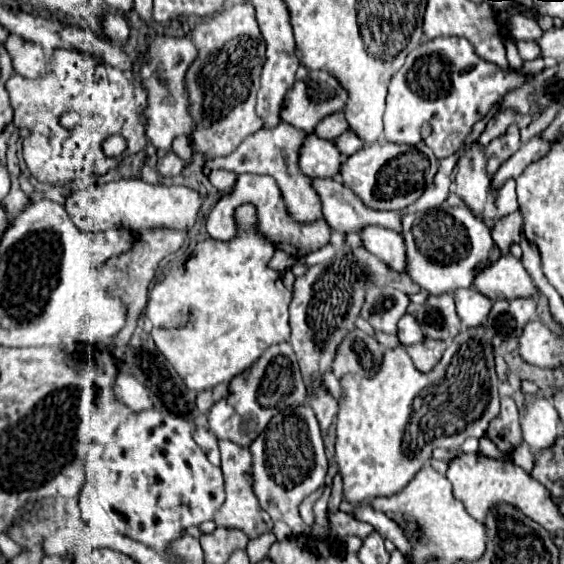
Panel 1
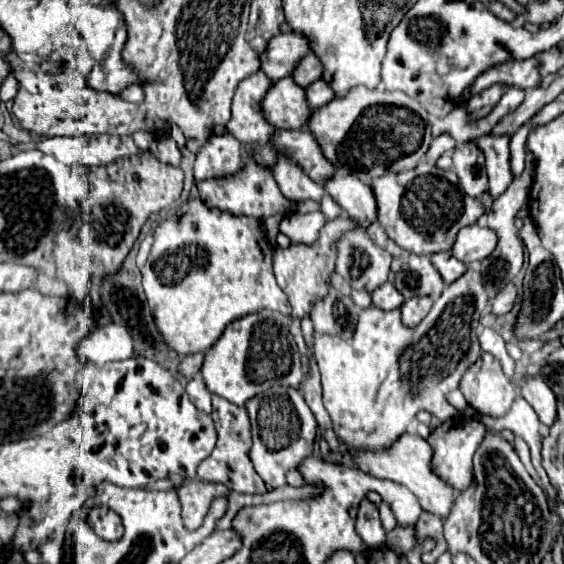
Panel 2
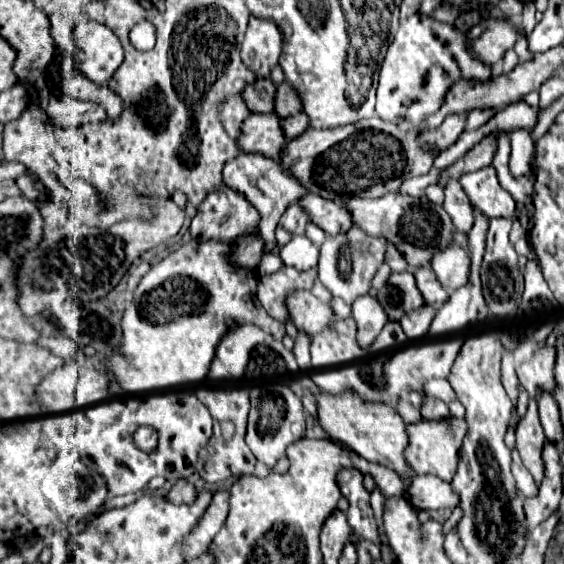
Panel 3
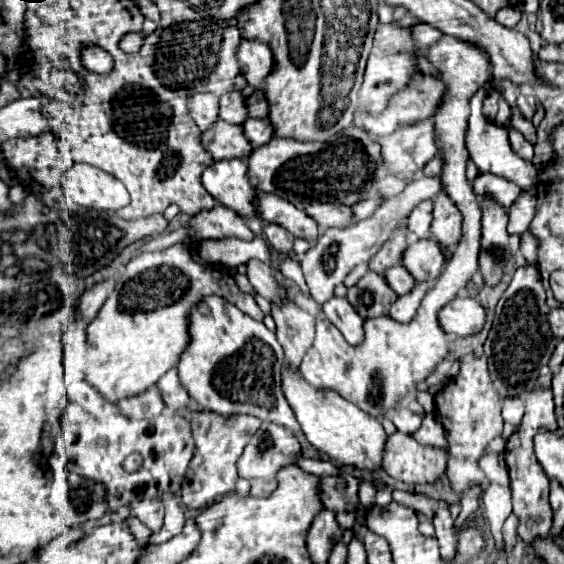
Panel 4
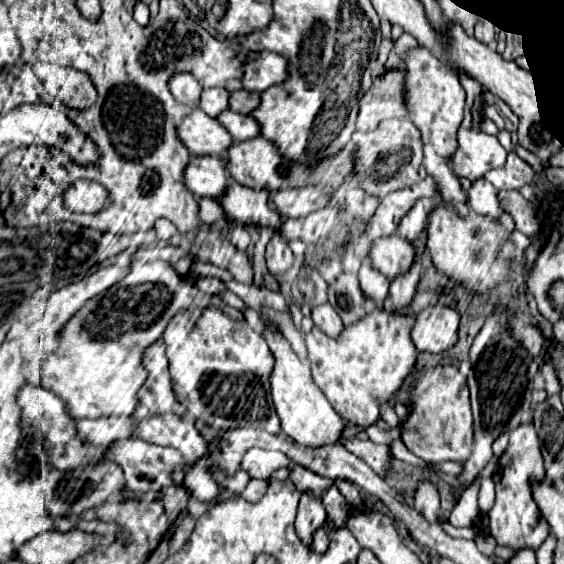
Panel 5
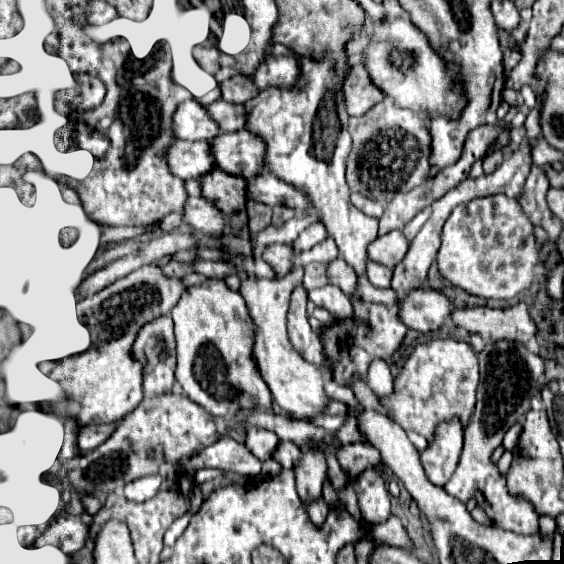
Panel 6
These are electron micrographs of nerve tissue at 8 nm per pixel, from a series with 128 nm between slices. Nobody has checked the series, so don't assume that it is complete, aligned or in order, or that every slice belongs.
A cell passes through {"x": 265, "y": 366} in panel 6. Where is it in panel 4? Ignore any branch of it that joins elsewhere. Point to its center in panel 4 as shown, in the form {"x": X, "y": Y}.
{"x": 354, "y": 439}

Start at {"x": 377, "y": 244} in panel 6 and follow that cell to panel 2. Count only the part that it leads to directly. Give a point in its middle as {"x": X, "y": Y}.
{"x": 475, "y": 244}

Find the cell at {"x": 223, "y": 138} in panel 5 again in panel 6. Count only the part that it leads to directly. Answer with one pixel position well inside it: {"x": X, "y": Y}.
{"x": 192, "y": 122}

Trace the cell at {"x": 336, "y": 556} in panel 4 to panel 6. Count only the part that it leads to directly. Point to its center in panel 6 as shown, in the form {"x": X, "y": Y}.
{"x": 318, "y": 512}

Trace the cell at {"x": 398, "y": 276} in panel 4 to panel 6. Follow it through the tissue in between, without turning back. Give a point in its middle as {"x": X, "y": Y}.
{"x": 379, "y": 275}

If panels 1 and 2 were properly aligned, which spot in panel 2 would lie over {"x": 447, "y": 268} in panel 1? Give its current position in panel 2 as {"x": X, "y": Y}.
{"x": 441, "y": 234}

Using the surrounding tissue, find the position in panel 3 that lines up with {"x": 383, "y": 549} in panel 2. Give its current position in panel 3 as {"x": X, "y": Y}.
{"x": 374, "y": 541}

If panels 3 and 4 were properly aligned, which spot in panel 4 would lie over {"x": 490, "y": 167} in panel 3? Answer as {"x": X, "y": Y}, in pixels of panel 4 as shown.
{"x": 481, "y": 169}

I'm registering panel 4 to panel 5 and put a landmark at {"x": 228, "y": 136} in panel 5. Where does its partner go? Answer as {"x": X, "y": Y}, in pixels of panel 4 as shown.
{"x": 230, "y": 140}

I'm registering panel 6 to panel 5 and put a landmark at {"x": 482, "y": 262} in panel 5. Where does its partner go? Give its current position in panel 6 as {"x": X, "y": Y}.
{"x": 487, "y": 253}

